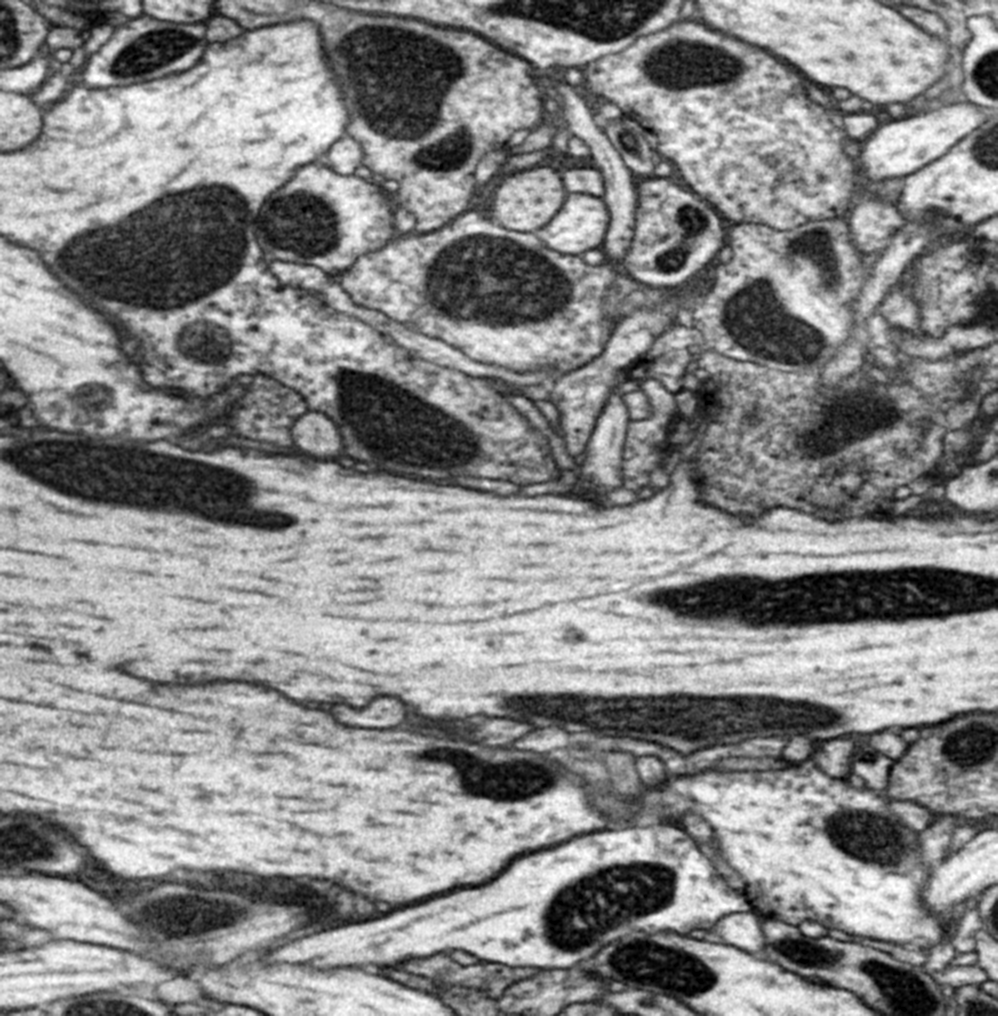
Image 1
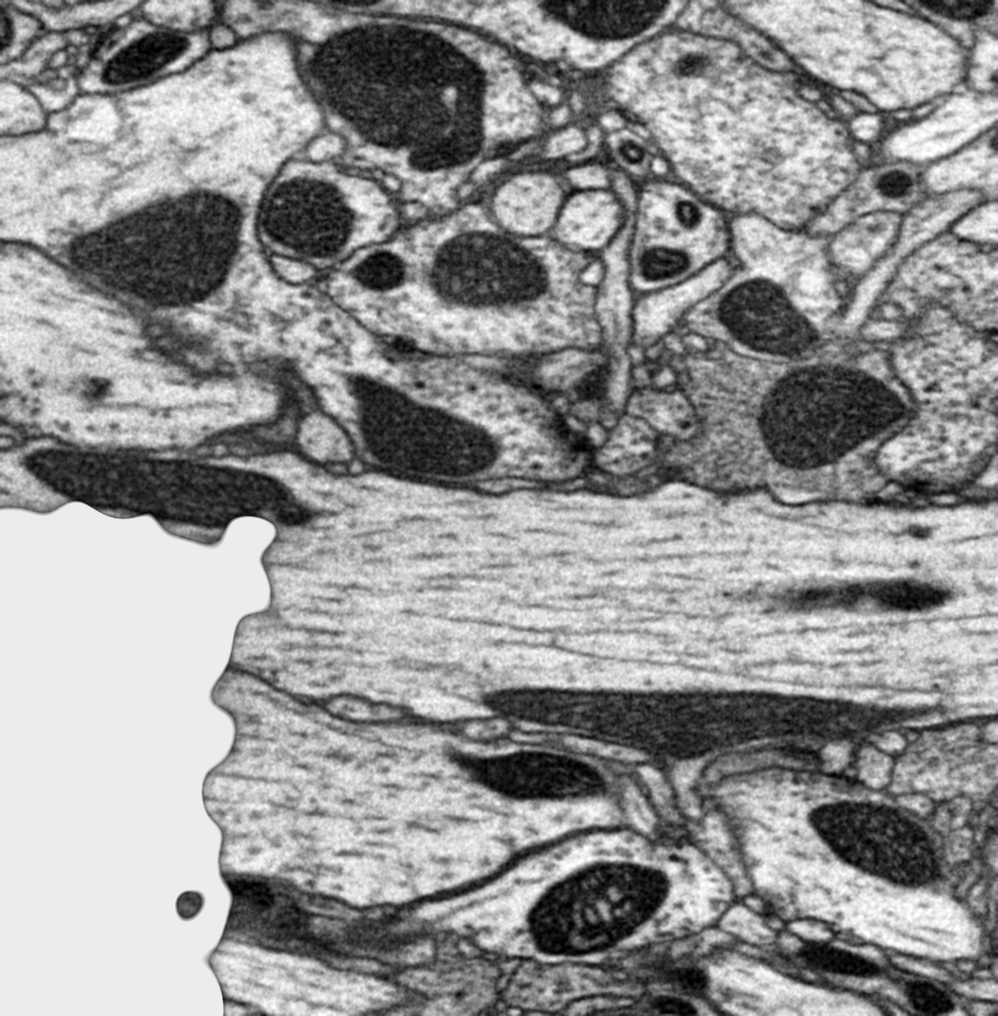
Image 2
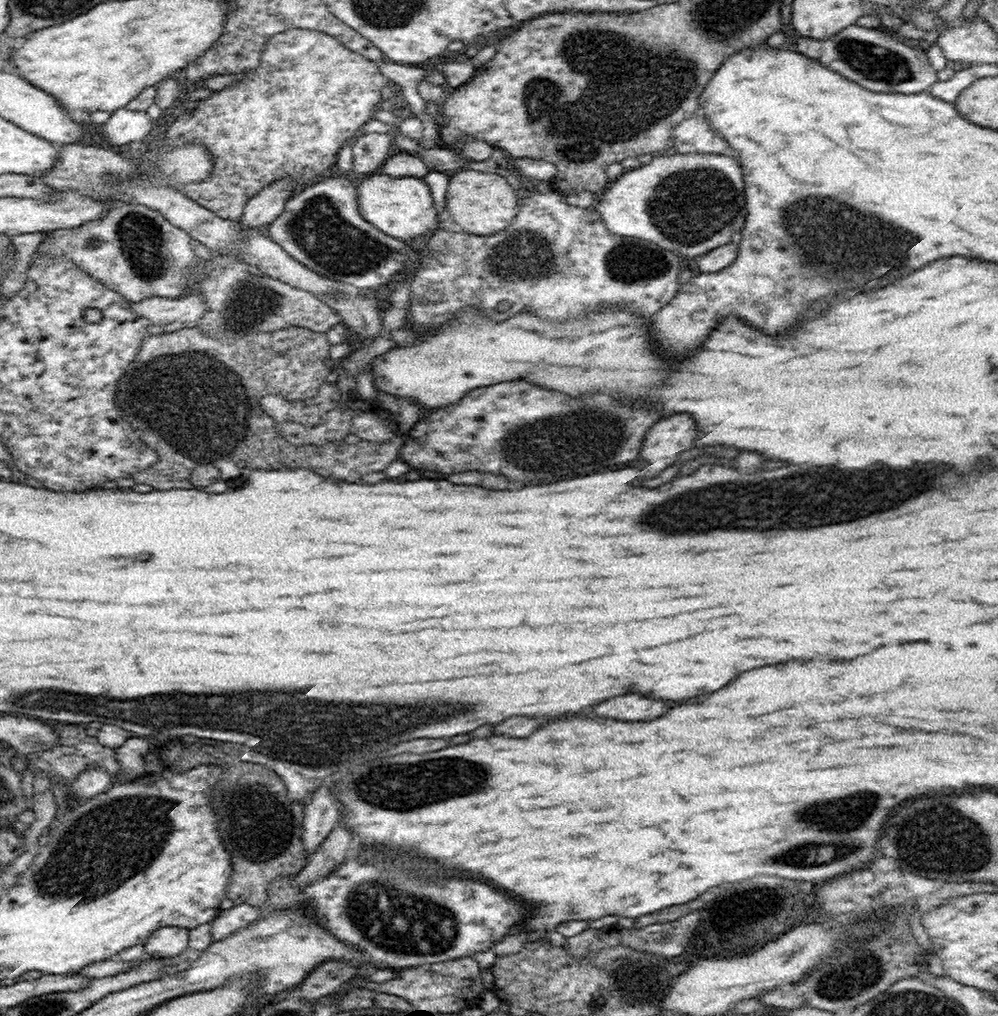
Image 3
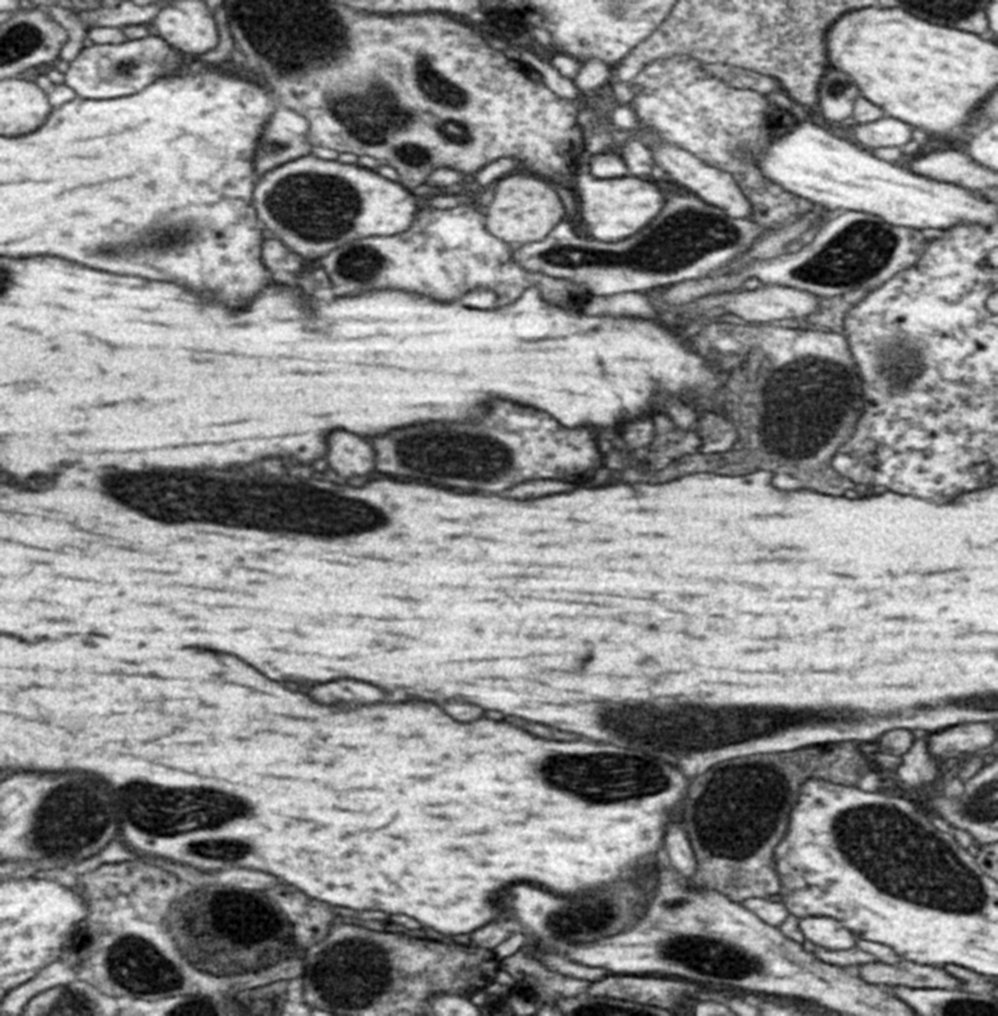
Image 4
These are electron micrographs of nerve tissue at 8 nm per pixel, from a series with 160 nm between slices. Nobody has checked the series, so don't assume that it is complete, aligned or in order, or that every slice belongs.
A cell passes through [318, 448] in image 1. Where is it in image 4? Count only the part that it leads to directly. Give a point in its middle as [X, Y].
[350, 456]

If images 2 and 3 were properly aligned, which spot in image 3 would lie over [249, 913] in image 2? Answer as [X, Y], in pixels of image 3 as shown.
[740, 919]

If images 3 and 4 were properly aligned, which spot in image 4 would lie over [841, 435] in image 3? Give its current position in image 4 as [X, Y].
[148, 429]

